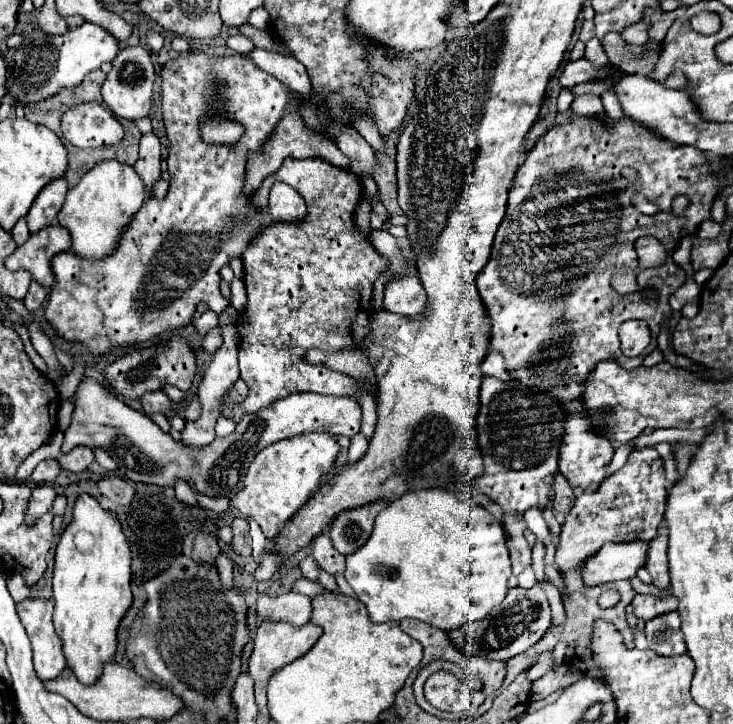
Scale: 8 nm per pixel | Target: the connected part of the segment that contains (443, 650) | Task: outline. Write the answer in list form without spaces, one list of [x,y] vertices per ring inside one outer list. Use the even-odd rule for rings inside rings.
[[[404,619],[404,621],[400,621],[400,627],[406,635],[410,635],[418,643],[422,643],[424,657],[420,661],[420,667],[432,663],[432,659],[436,659],[436,661],[444,659],[444,661],[456,663],[460,657],[464,657],[464,655],[460,655],[460,651],[456,651],[448,643],[444,631],[428,627],[428,623],[420,623],[420,621],[414,621],[414,619]]]

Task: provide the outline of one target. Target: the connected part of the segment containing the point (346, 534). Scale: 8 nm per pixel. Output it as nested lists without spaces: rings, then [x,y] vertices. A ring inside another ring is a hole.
[[[376,501],[376,503],[364,505],[360,509],[340,513],[334,519],[332,529],[328,533],[334,549],[344,557],[358,551],[372,535],[374,519],[384,507],[386,507],[386,501]]]

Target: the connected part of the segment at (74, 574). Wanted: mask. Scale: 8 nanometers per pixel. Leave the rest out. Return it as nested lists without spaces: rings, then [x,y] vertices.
[[[80,495],[74,505],[74,519],[62,533],[62,539],[56,547],[56,561],[54,561],[54,629],[56,635],[62,639],[64,657],[68,667],[74,671],[80,683],[94,685],[100,675],[104,663],[114,659],[118,641],[118,625],[124,619],[126,611],[132,605],[132,591],[130,591],[130,547],[124,539],[120,521],[104,511],[100,503],[90,495]]]

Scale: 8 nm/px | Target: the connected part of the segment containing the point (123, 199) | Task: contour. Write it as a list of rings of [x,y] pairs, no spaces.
[[[116,161],[98,163],[94,171],[88,171],[80,183],[68,191],[66,203],[58,213],[58,223],[70,231],[72,253],[88,261],[102,261],[112,255],[144,199],[144,185],[134,167]]]

